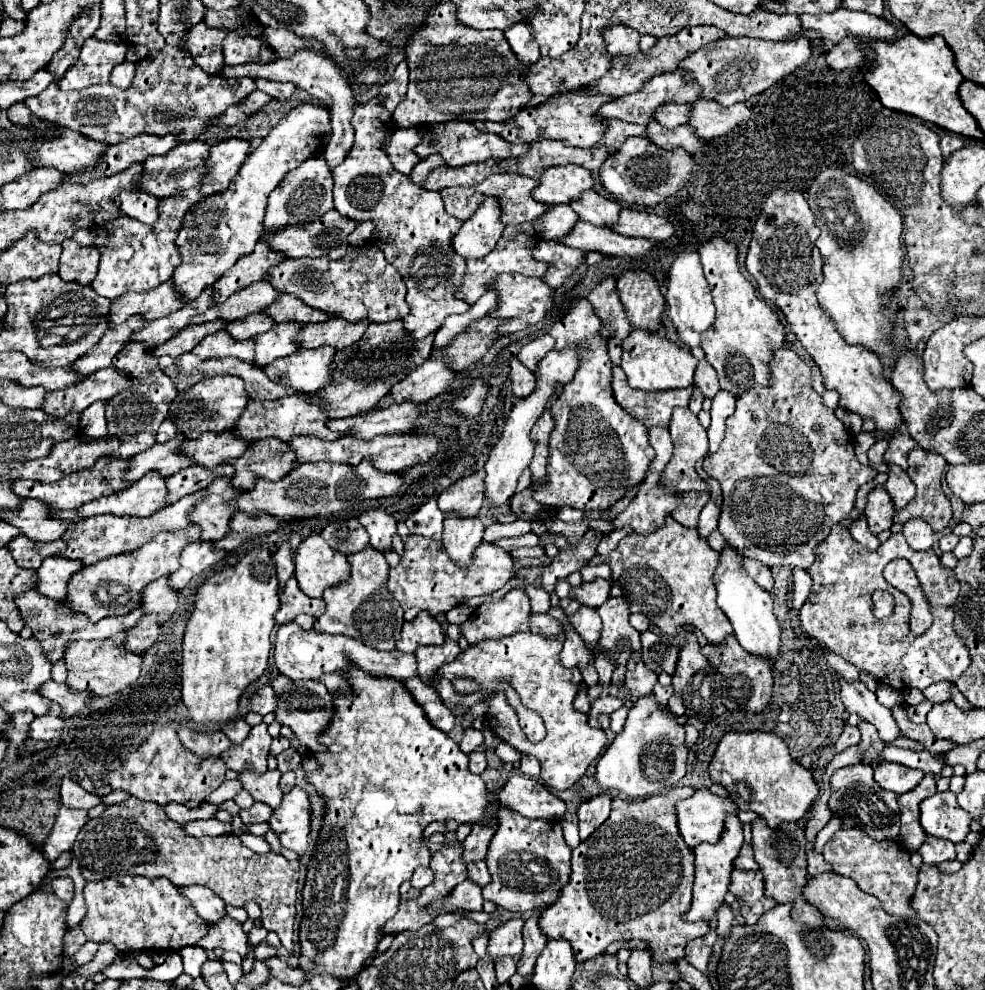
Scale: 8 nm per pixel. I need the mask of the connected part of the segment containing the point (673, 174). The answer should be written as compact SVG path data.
M626 138L624 144L610 154L600 168L600 182L606 192L618 200L638 206L656 206L664 202L668 196L676 194L680 188L688 184L694 172L694 160L684 148L664 150L652 144L648 138Z

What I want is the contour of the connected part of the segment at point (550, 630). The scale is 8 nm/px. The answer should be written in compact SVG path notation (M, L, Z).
M532 614L532 632L540 636L558 636L562 634L562 626L550 614Z

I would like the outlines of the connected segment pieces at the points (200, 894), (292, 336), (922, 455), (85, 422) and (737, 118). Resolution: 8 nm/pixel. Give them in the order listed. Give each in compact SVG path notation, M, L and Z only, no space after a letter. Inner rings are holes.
M186 886L180 890L196 908L198 916L204 918L208 924L216 924L226 916L226 904L206 886Z
M276 324L272 330L264 332L264 336L256 336L256 366L266 366L276 358L300 350L300 344L296 342L300 328L304 328L304 324Z
M914 448L908 456L908 476L914 480L916 484L916 496L914 500L908 504L908 508L902 508L894 514L894 522L896 524L904 524L906 520L912 520L912 518L922 518L926 520L926 524L930 524L934 528L934 532L944 532L950 522L952 522L952 508L950 508L950 500L946 498L946 494L942 492L942 474L948 466L948 462L940 456L940 454L934 454L934 452L928 452L928 450L922 450L922 448Z
M108 400L104 402L96 402L92 406L88 406L82 414L80 414L80 426L82 426L82 432L86 436L106 436L108 434L108 428L106 428L106 406L108 406Z
M698 100L692 104L690 126L696 128L700 138L718 138L730 134L736 126L752 120L754 110L748 102L738 102L732 106L722 106L716 100Z

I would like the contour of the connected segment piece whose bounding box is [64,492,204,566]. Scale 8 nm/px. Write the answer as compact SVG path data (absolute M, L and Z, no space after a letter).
M204 492L188 494L188 496L180 498L178 502L170 504L168 508L156 512L156 516L148 516L148 518L138 518L138 516L92 516L88 520L80 520L76 526L70 526L68 532L64 534L64 540L68 544L64 556L72 558L72 560L82 560L86 566L90 566L90 564L96 564L96 562L100 562L108 556L138 550L144 542L152 540L152 536L156 536L158 532L176 532L180 528L190 526L188 524L188 512L192 512L192 508L196 508L196 504L202 498L204 498Z

